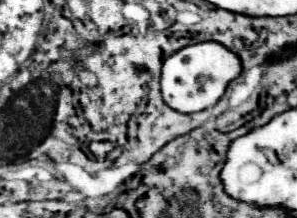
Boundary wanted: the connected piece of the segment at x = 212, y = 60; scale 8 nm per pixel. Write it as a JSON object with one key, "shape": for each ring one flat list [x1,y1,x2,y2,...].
{"shape":[[203,41,195,45,187,45,179,51,175,51,171,57,163,63,161,73,161,93,169,107,173,107,179,113,197,113,207,107,213,107,225,93,227,85,241,75,241,59,227,51,221,43,215,41]]}

